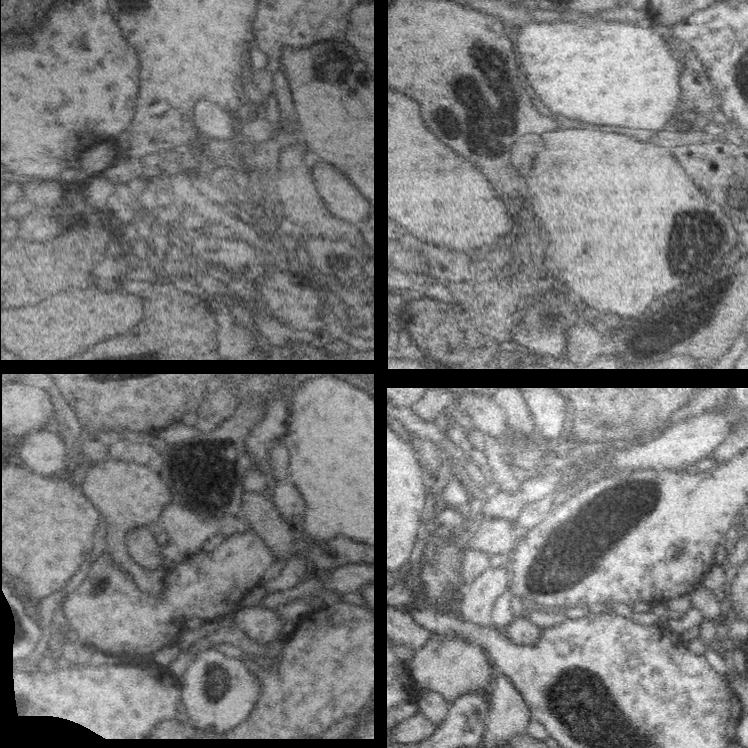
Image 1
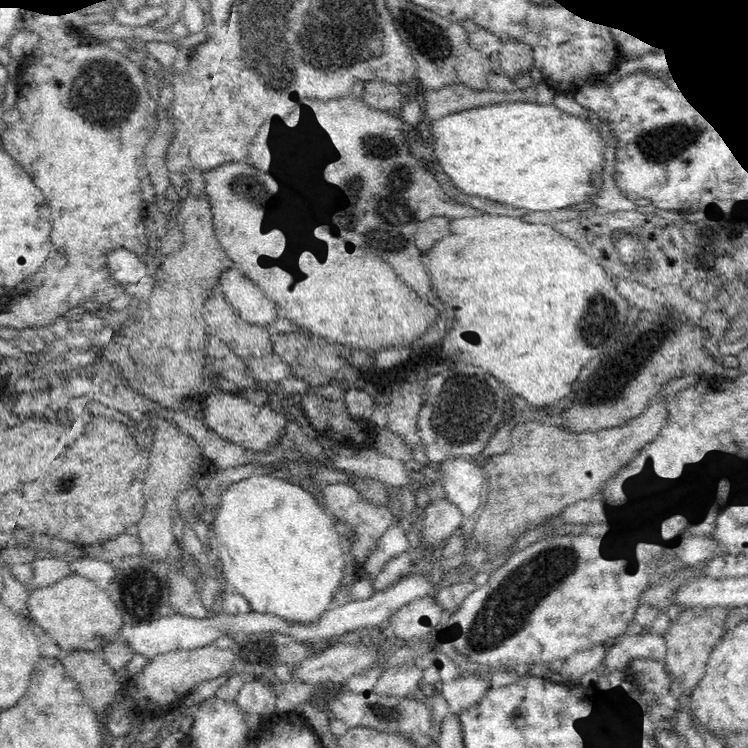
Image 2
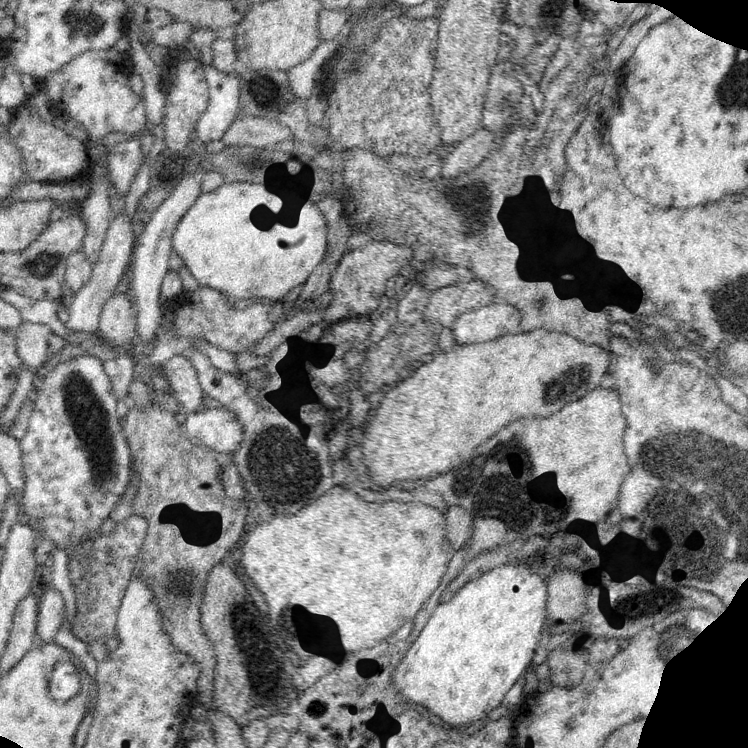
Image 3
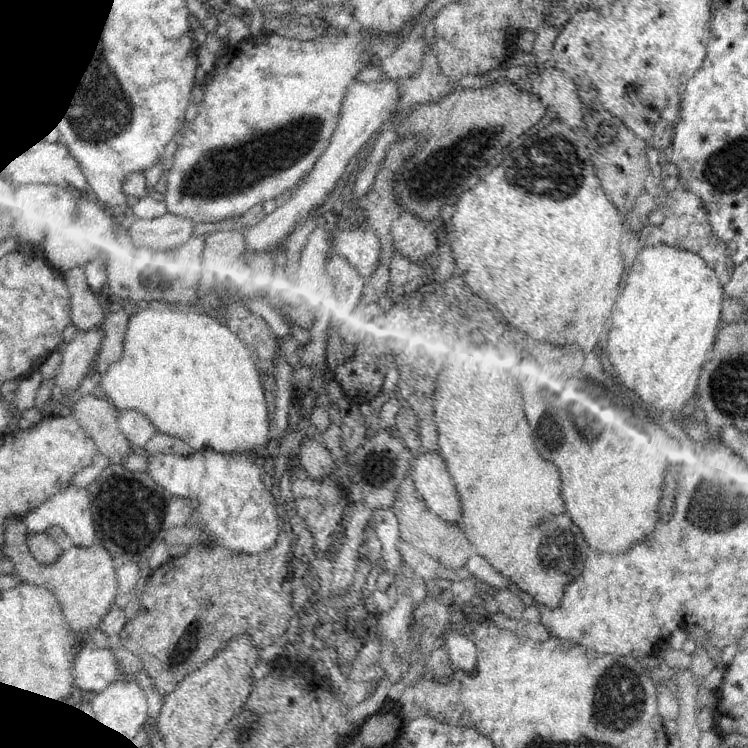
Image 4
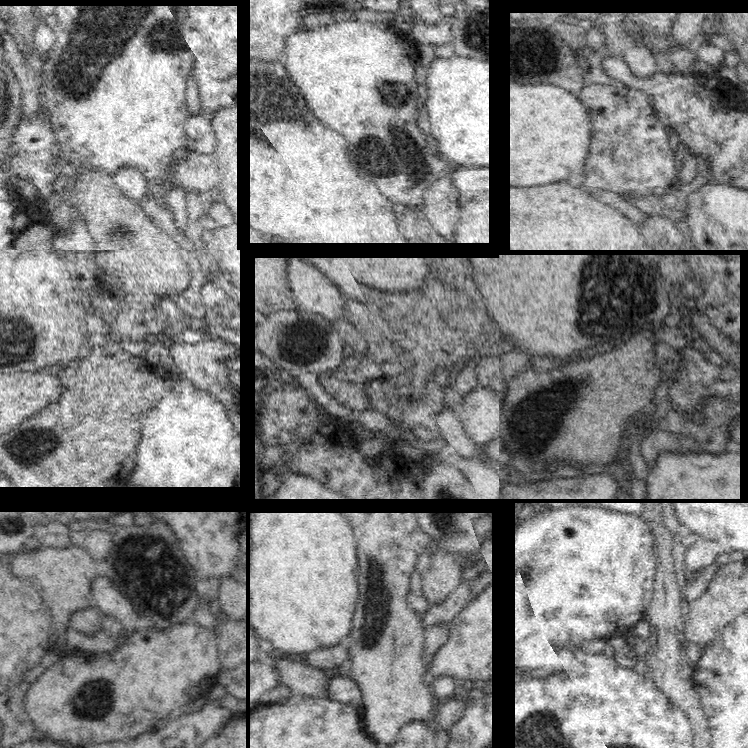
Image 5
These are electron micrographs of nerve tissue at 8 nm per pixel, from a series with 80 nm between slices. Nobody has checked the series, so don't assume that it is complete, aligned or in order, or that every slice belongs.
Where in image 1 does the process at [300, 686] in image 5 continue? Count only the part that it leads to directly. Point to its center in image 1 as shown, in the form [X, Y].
[394, 623]

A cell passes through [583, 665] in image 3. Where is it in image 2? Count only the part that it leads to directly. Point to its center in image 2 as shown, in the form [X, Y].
[515, 56]

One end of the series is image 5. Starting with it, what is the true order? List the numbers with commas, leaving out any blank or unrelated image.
5, 4, 1, 2, 3

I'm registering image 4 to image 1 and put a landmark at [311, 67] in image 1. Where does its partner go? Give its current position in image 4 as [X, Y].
[545, 568]

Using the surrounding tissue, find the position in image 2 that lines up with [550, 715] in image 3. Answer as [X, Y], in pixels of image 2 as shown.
[561, 58]

